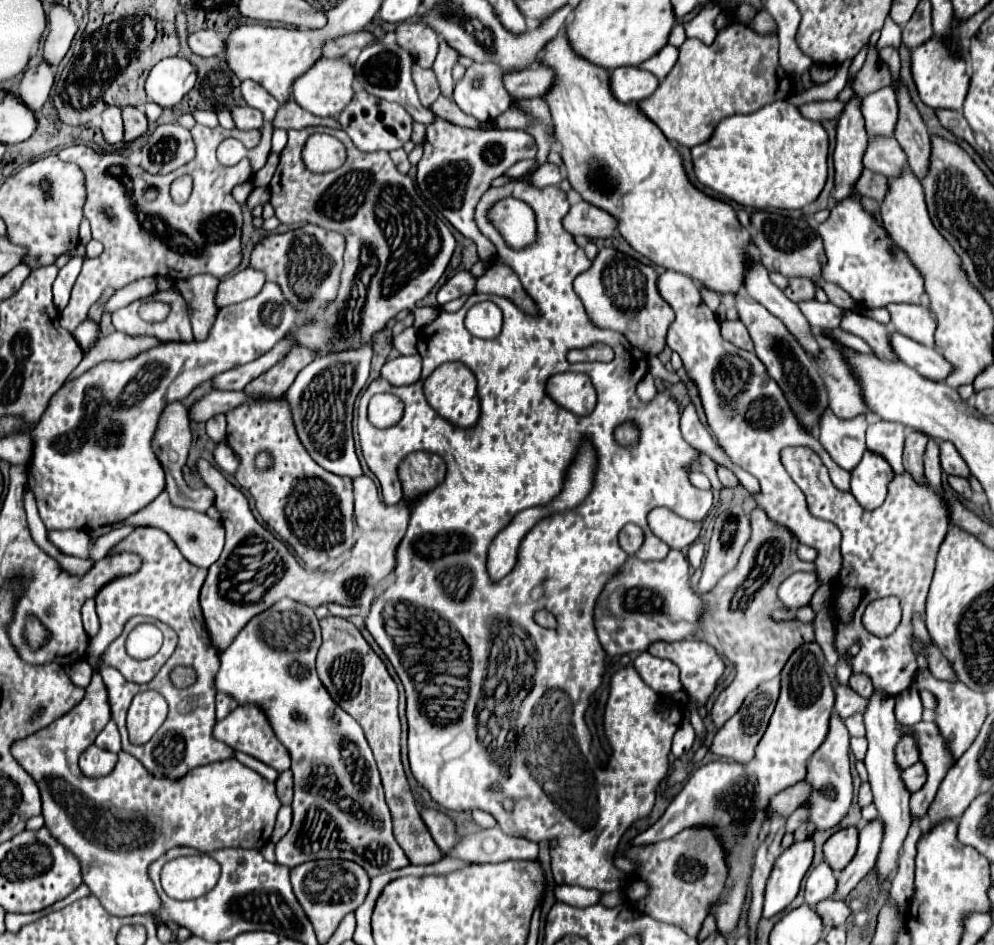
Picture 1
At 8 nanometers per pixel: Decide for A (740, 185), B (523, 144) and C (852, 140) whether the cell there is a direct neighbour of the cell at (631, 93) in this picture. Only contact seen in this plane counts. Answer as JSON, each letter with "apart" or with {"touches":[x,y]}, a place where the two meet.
{"A":"apart","B":"apart","C":"apart"}

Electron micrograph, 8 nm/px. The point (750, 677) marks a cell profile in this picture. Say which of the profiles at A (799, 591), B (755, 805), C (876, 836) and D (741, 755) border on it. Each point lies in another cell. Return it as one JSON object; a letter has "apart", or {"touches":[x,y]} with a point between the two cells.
{"A":{"touches":[784,580]},"B":{"touches":[792,652]},"C":"apart","D":{"touches":[744,701]}}

